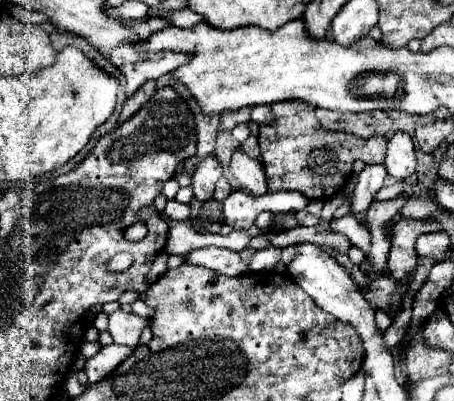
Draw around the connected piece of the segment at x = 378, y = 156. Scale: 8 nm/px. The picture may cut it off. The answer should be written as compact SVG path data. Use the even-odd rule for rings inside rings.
M300 100L272 104L272 112L276 116L276 122L272 126L260 126L258 132L260 154L264 170L268 172L270 192L298 190L310 200L330 200L334 194L340 194L340 190L346 186L352 174L352 164L356 160L362 160L366 164L384 162L384 136L360 138L356 134L324 130L314 114L314 108Z

